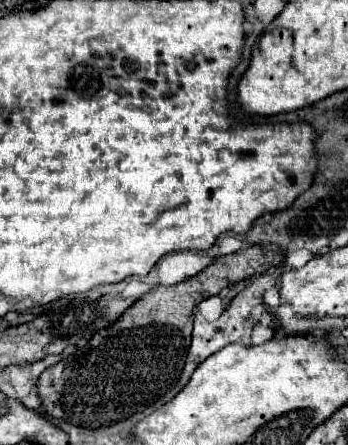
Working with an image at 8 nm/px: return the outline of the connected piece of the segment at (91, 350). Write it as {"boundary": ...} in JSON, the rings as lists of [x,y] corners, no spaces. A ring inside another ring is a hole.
{"boundary":[[[250,245],[232,255],[216,257],[206,269],[182,283],[156,285],[152,291],[144,293],[116,323],[100,329],[84,349],[78,349],[40,375],[36,391],[46,413],[78,427],[98,429],[144,411],[158,397],[168,393],[182,373],[190,347],[192,309],[202,299],[218,295],[236,281],[266,273],[274,265],[274,259],[276,265],[280,265],[284,255]]]}

